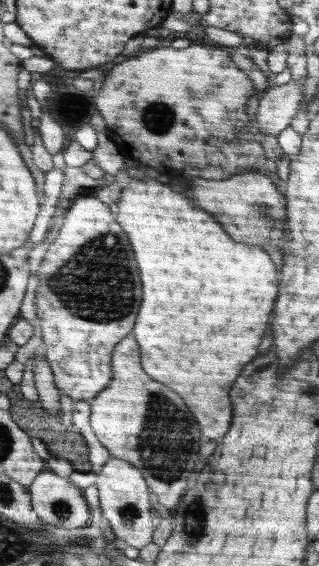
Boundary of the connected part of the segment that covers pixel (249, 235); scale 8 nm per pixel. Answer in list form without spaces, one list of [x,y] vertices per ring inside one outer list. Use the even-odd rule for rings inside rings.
[[[242,171],[226,180],[191,179],[188,185],[192,186],[188,196],[192,196],[196,204],[204,204],[198,207],[212,214],[232,239],[264,249],[268,243],[274,243],[278,250],[284,248],[282,235],[287,224],[287,201],[270,177]]]

